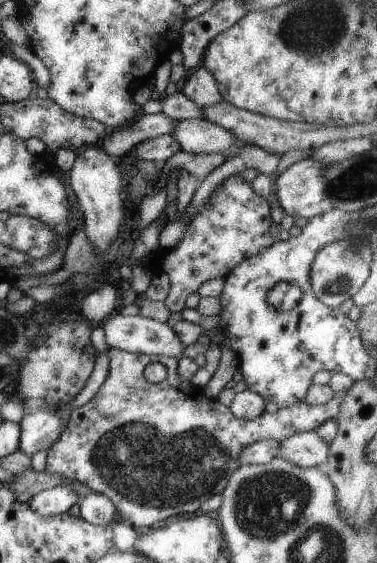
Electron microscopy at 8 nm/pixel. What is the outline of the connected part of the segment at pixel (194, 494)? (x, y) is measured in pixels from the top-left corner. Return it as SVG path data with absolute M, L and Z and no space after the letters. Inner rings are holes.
M109 347L106 353L110 359L109 371L106 379L100 386L98 392L96 392L96 395L87 404L71 412L68 424L66 424L66 429L60 433L56 442L53 442L52 446L47 450L45 470L51 473L64 475L70 480L84 483L86 486L89 486L92 491L106 495L114 503L115 508L121 512L118 514L121 516L121 522L139 531L147 531L147 529L160 525L172 518L176 518L179 515L191 516L192 514L197 514L202 502L210 500L214 494L218 494L218 492L224 490L230 475L241 465L239 463L239 454L245 446L263 440L277 440L281 442L285 438L296 433L315 431L324 421L336 418L343 399L342 396L344 396L344 392L340 392L336 394L334 398L326 401L323 405L312 406L306 401L302 401L292 406L280 407L274 414L264 411L258 418L242 420L236 418L230 410L230 407L222 405L218 399L208 398L206 394L204 394L202 387L196 387L190 381L182 381L177 371L178 359L176 357L136 354L112 347ZM155 362L159 362L164 366L165 374L157 383L151 383L149 380L146 380L143 372L148 363Z

